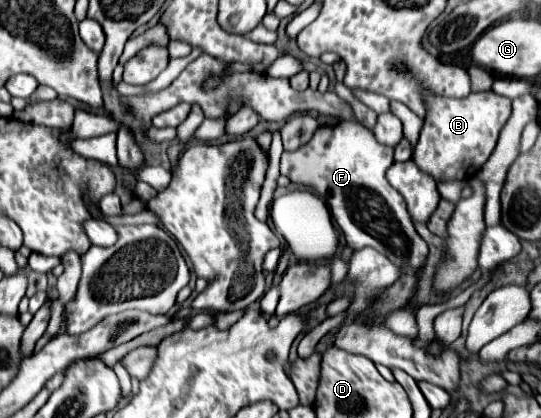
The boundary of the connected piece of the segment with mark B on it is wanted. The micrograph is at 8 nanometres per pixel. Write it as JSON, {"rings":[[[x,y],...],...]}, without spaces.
{"rings":[[[493,90],[473,92],[467,98],[435,98],[429,96],[429,112],[425,116],[425,126],[419,136],[417,152],[413,152],[415,164],[429,172],[437,182],[453,178],[471,178],[489,160],[497,146],[499,132],[511,118],[511,100],[495,94]]]}

